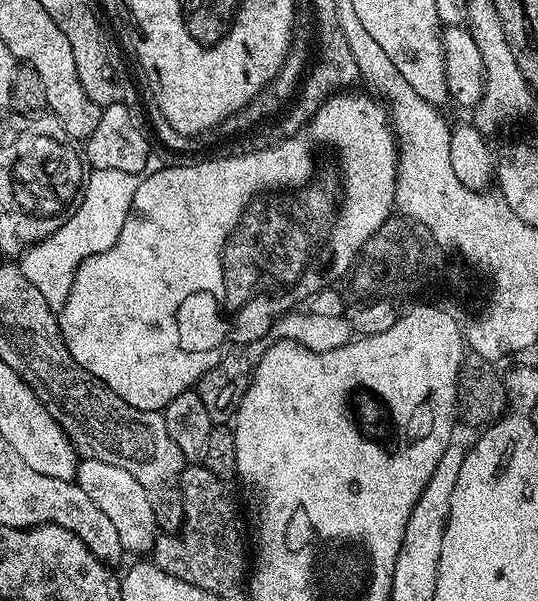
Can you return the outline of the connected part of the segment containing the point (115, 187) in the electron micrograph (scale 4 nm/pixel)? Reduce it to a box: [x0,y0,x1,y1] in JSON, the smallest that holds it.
[18,169,140,308]

